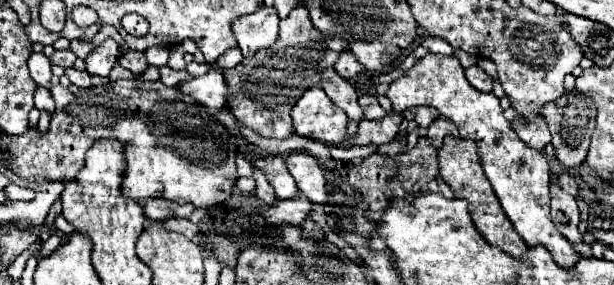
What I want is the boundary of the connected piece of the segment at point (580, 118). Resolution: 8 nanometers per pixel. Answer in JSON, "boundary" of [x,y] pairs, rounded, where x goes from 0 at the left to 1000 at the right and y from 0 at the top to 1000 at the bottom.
{"boundary":[[[930,316],[930,323],[920,323],[910,351],[894,358],[881,386],[881,400],[888,407],[888,421],[894,435],[894,456],[897,456],[897,477],[901,477],[897,505],[907,526],[907,561],[917,582],[946,582],[946,568],[953,561],[956,526],[959,526],[959,484],[969,456],[972,379],[969,379],[966,351],[943,316]]]}

